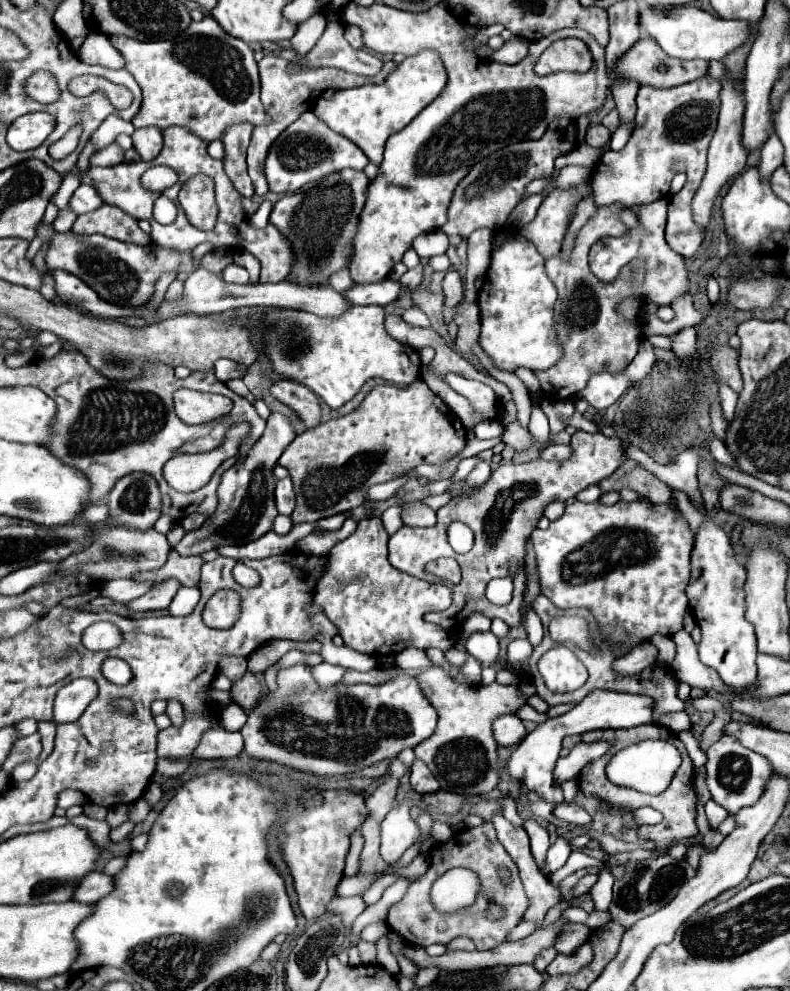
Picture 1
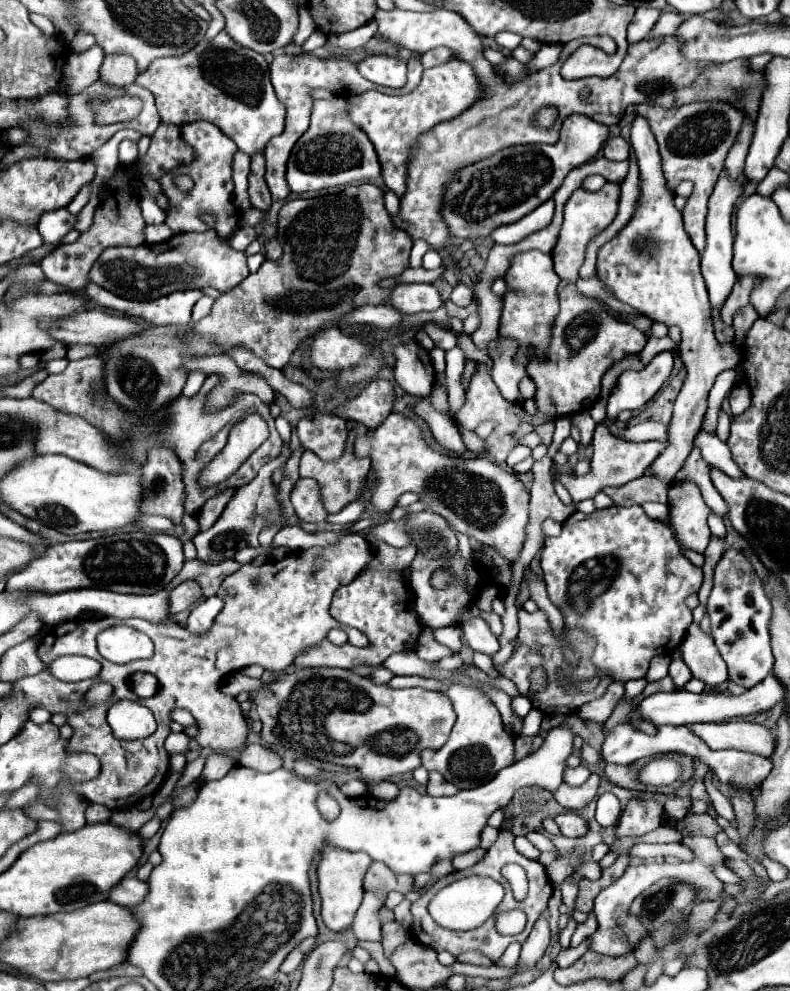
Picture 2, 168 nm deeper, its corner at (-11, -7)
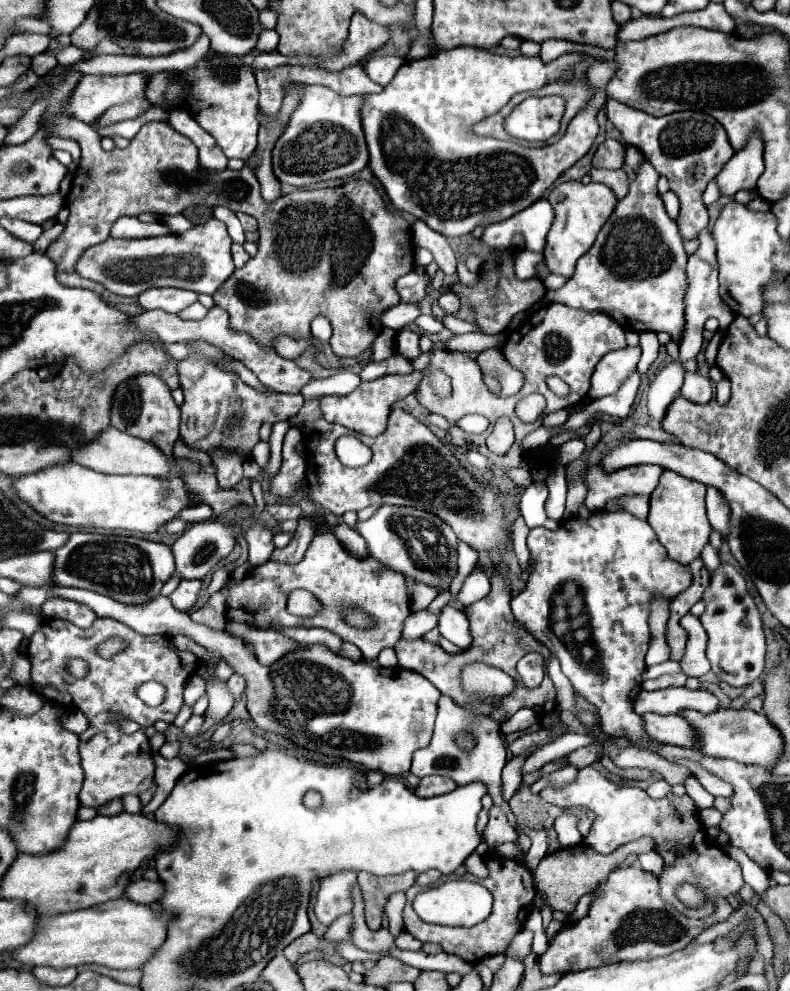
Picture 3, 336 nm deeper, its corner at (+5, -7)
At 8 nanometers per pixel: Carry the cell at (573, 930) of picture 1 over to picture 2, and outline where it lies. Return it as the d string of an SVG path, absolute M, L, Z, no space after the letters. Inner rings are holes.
M588 913L588 919L584 921L584 923L578 923L578 927L576 927L576 933L574 933L574 937L572 937L572 943L570 945L580 945L580 941L582 939L588 939L594 931L598 929L598 923L596 923L596 917L594 917L594 913Z

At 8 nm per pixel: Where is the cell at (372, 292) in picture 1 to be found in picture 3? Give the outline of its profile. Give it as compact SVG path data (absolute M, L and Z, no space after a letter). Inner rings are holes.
M416 271L406 273L404 277L400 277L396 281L396 291L400 295L400 301L408 301L408 303L420 303L426 297L426 283L428 279L418 275Z

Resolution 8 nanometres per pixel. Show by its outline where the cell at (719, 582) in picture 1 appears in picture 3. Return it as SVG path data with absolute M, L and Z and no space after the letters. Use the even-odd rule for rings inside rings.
M720 563L710 573L710 585L702 597L706 609L700 615L702 627L708 633L708 661L720 681L732 687L746 687L756 681L764 671L764 629L760 611L748 593L742 573L730 563Z

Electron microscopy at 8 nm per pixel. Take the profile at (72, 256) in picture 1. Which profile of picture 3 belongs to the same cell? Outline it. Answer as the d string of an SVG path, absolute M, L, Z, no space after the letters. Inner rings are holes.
M212 217L206 225L192 227L182 235L172 233L152 239L110 237L100 245L88 247L80 257L76 271L86 279L102 283L110 293L124 297L138 297L154 287L176 287L212 295L234 273L230 245L232 241L226 225Z

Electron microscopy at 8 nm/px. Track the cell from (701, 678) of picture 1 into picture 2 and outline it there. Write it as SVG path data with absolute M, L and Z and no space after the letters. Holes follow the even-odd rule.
M692 623L686 631L686 639L680 645L682 659L690 667L692 675L706 685L714 687L728 679L724 659L720 657L712 635L704 633L698 623Z

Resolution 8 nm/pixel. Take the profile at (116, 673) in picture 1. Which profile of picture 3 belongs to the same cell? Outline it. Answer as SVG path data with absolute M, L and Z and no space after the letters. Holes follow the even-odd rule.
M154 681L140 685L136 693L138 693L138 697L140 697L146 705L150 705L150 707L160 705L162 699L164 699L164 687L162 687L160 683L154 683Z

